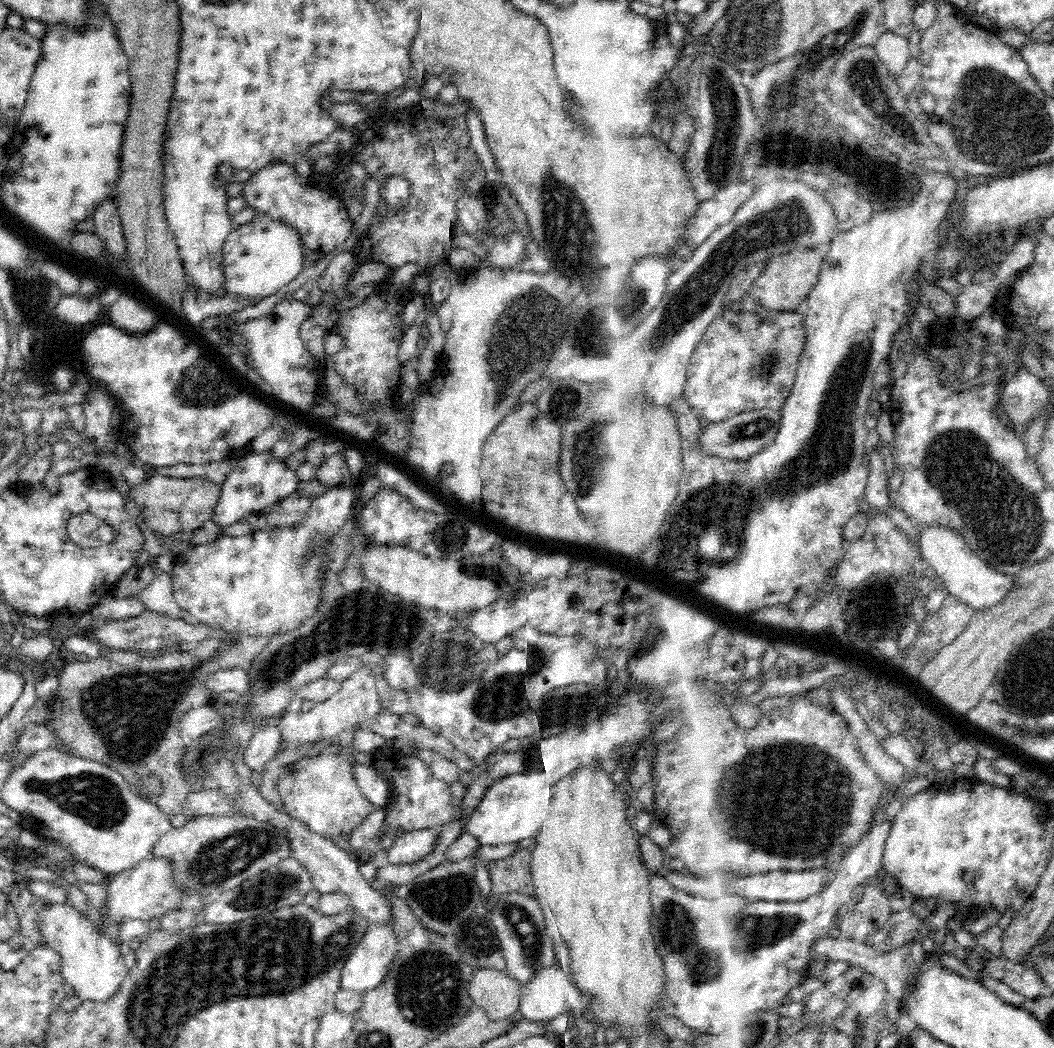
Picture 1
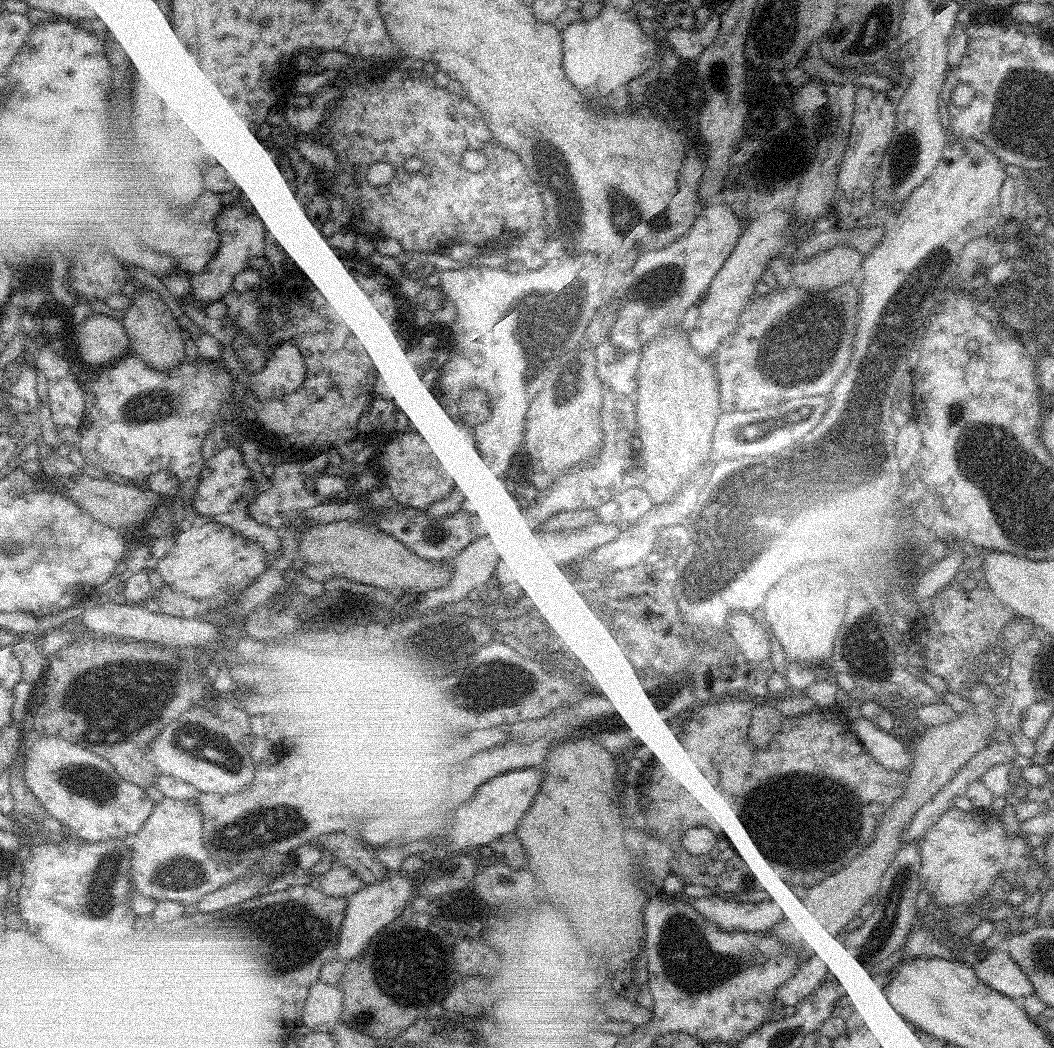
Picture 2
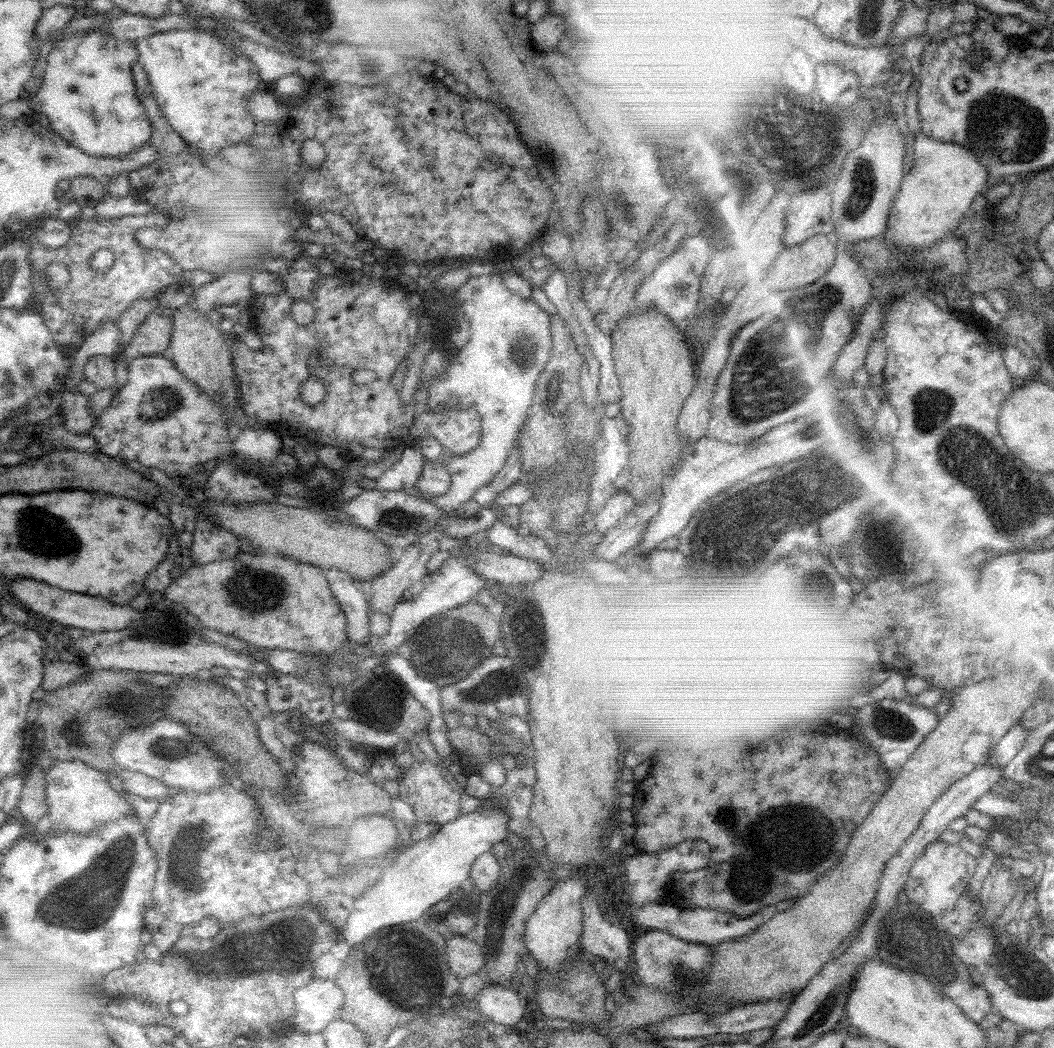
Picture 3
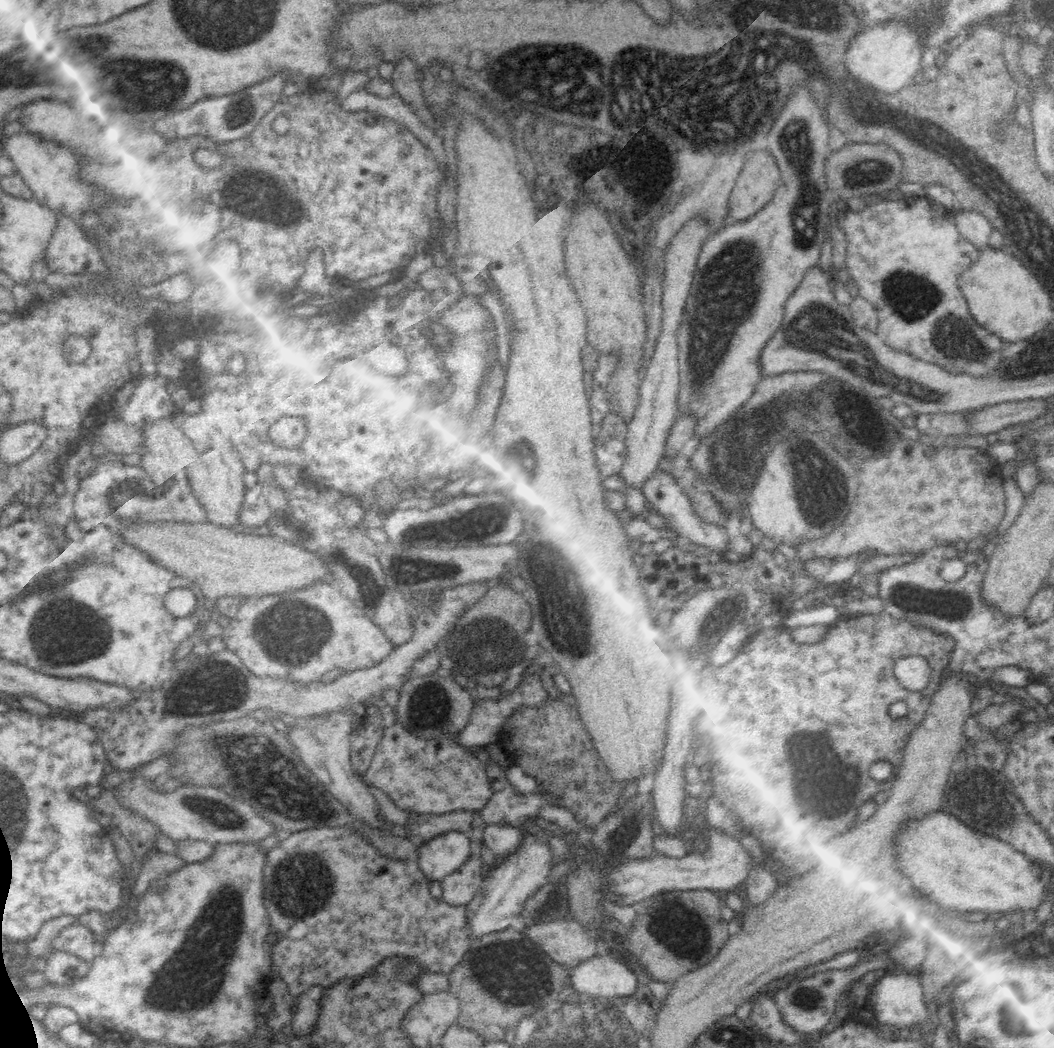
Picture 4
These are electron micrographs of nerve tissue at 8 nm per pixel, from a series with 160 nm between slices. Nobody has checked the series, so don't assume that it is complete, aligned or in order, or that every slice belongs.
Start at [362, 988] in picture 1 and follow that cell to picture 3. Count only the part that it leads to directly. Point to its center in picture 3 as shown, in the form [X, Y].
[434, 869]

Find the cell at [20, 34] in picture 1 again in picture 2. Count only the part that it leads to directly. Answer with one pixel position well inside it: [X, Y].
[6, 32]

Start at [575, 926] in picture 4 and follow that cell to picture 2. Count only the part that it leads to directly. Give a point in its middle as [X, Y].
[475, 958]

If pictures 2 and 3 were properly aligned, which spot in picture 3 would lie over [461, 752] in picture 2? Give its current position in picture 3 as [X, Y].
[469, 759]

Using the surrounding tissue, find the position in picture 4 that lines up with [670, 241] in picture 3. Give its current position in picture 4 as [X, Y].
[600, 192]

